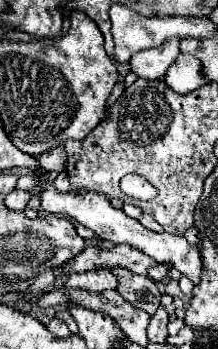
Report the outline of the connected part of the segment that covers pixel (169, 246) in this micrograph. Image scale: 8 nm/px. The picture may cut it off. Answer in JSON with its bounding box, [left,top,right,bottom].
[42,183,202,285]

